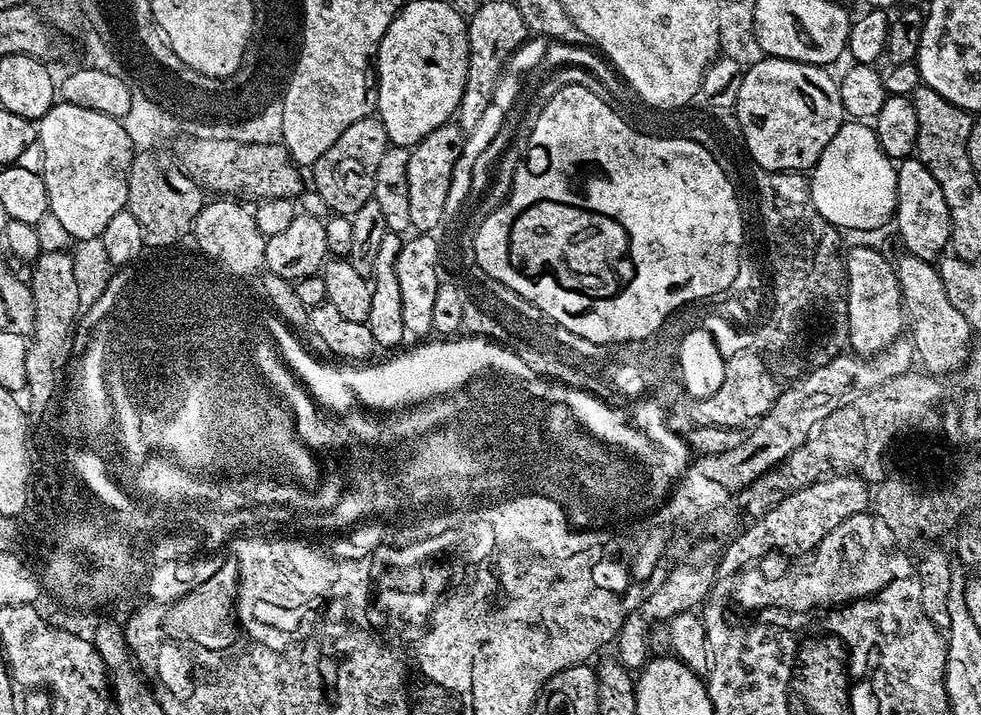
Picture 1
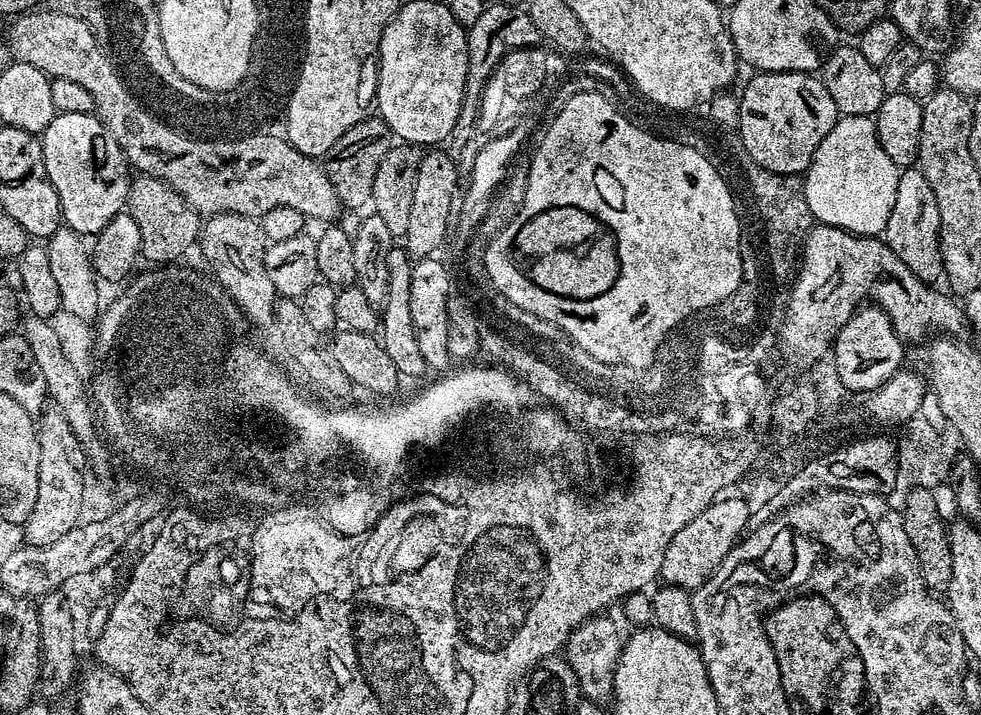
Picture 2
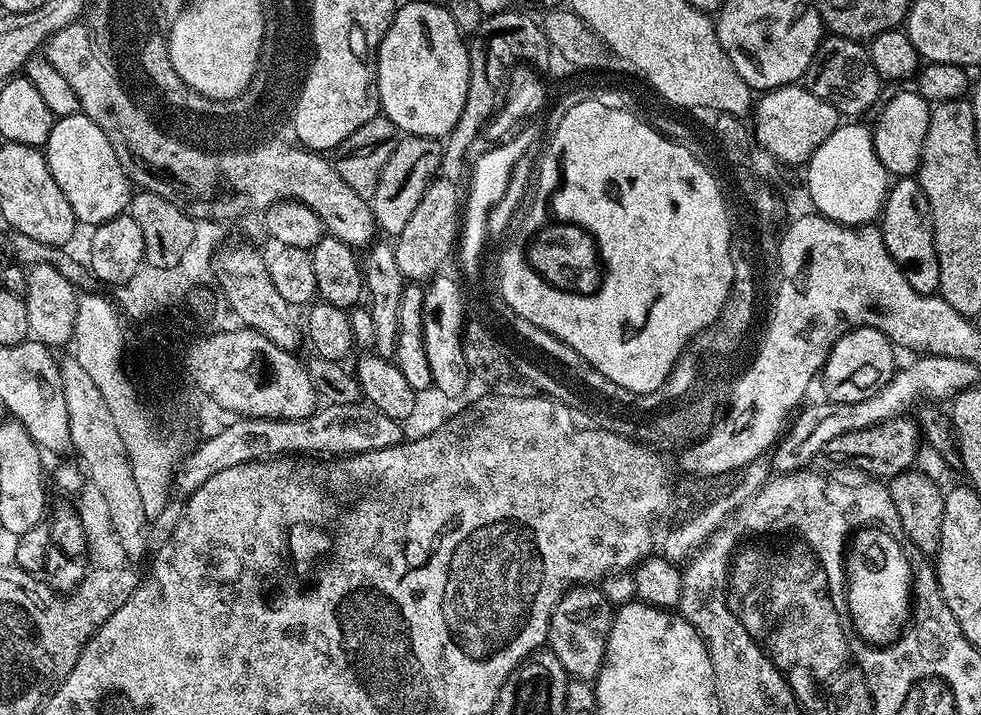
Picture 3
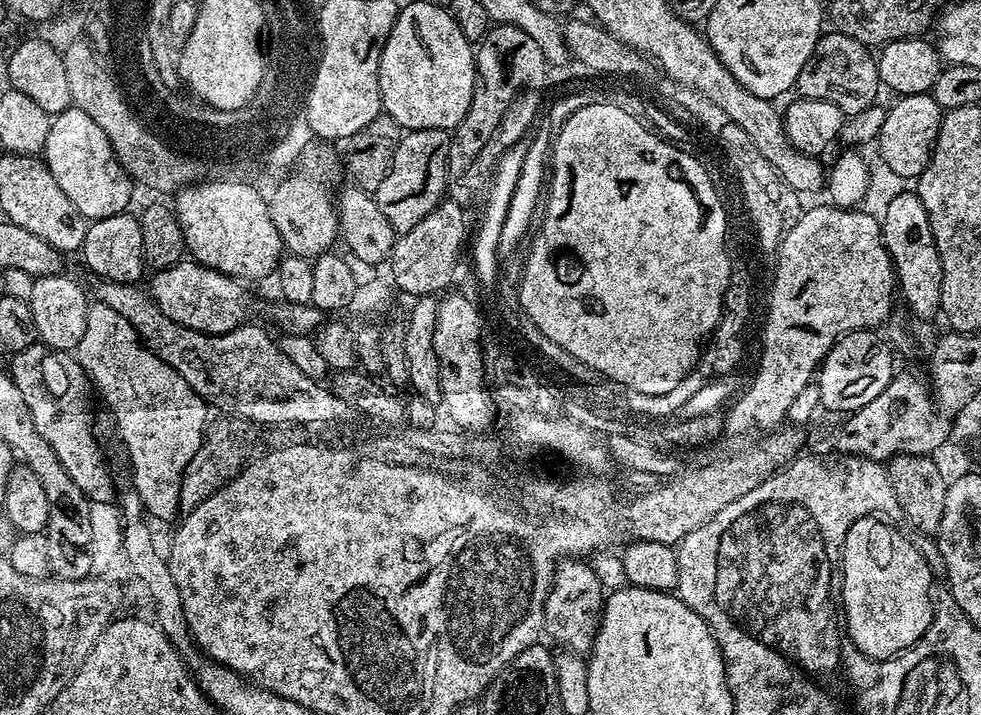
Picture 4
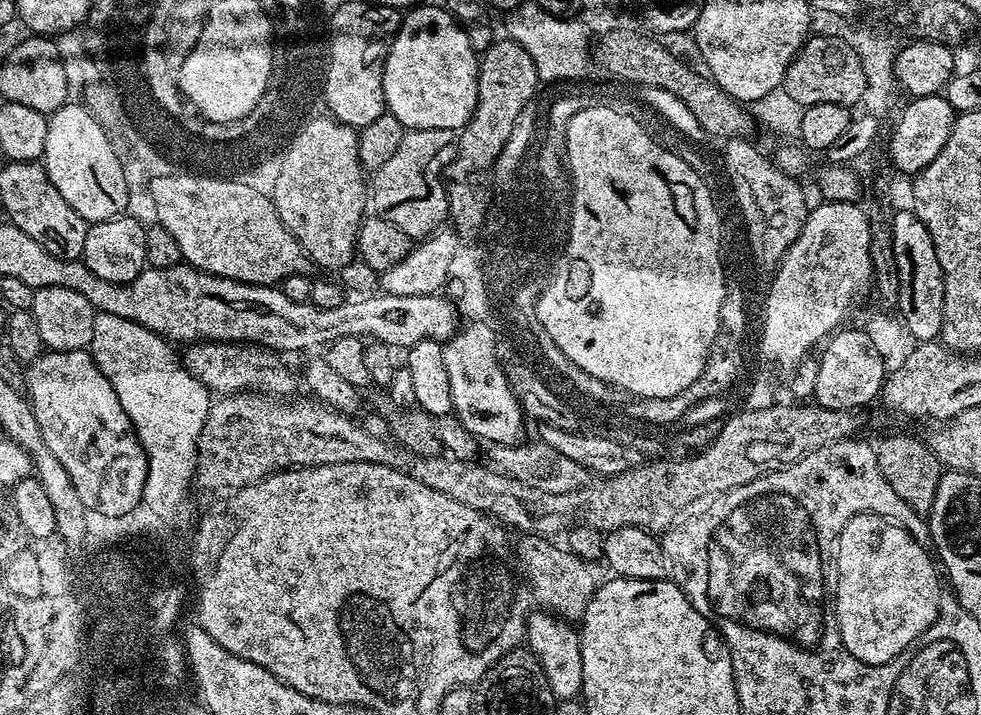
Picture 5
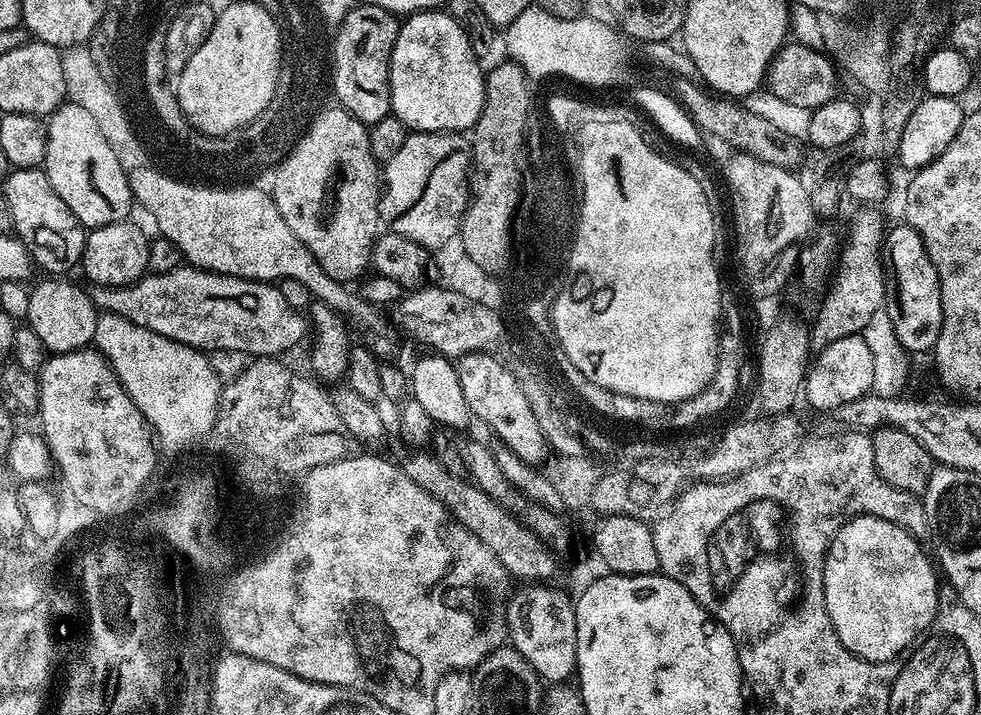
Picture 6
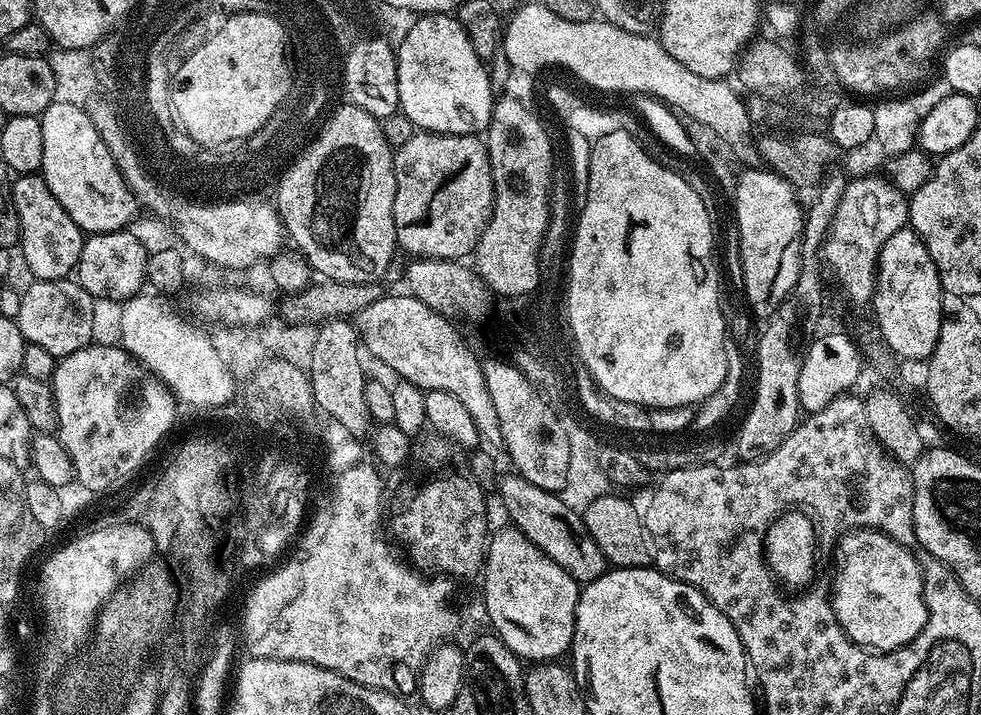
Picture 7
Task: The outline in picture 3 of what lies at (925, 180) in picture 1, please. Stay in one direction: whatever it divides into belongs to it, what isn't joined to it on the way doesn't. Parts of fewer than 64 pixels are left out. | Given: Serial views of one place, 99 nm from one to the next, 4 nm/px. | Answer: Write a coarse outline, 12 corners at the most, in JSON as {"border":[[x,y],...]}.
{"border":[[900,178],[882,209],[886,250],[918,294],[940,287],[930,202]]}

